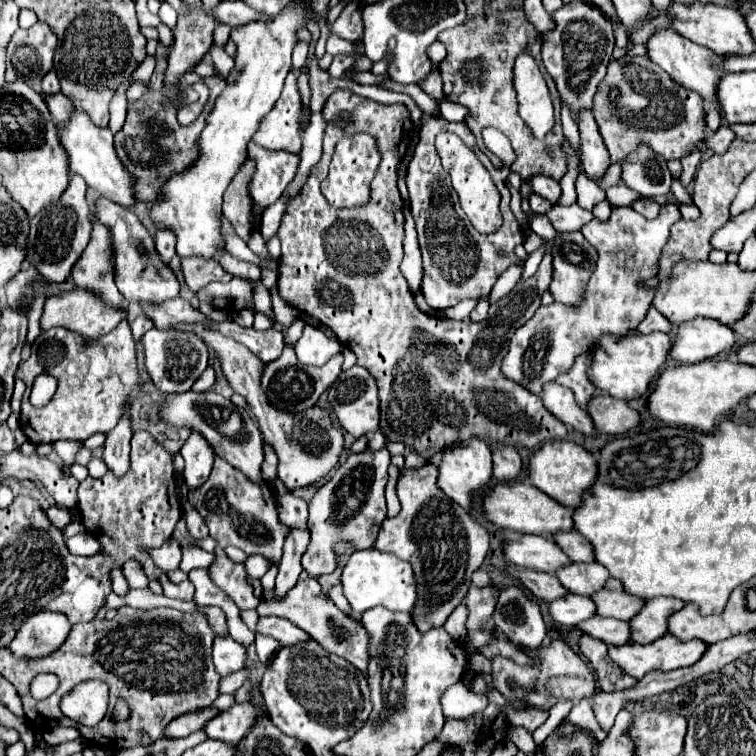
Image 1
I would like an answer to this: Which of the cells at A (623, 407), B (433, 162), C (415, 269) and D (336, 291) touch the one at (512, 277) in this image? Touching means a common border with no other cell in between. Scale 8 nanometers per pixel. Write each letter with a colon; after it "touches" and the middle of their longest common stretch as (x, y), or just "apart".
A: apart
B: touches (501, 274)
C: apart
D: touches (506, 295)

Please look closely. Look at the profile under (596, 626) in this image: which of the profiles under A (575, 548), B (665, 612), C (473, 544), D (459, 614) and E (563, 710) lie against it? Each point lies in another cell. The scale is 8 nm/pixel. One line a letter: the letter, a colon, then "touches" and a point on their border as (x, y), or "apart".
A: apart
B: touches (631, 631)
C: apart
D: apart
E: apart

